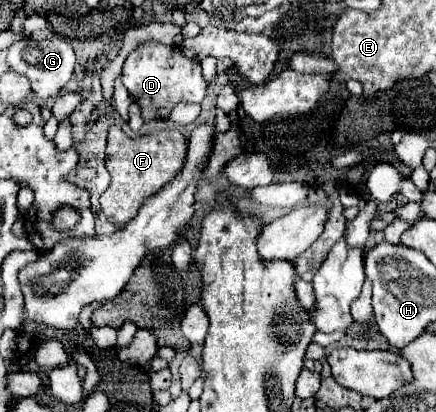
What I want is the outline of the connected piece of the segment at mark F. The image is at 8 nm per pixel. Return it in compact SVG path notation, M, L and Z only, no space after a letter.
M113 125L107 135L105 167L111 175L111 185L101 195L101 209L115 227L125 227L139 211L143 199L161 189L177 171L187 155L187 141L177 129L151 131L149 135L127 137L121 127Z

